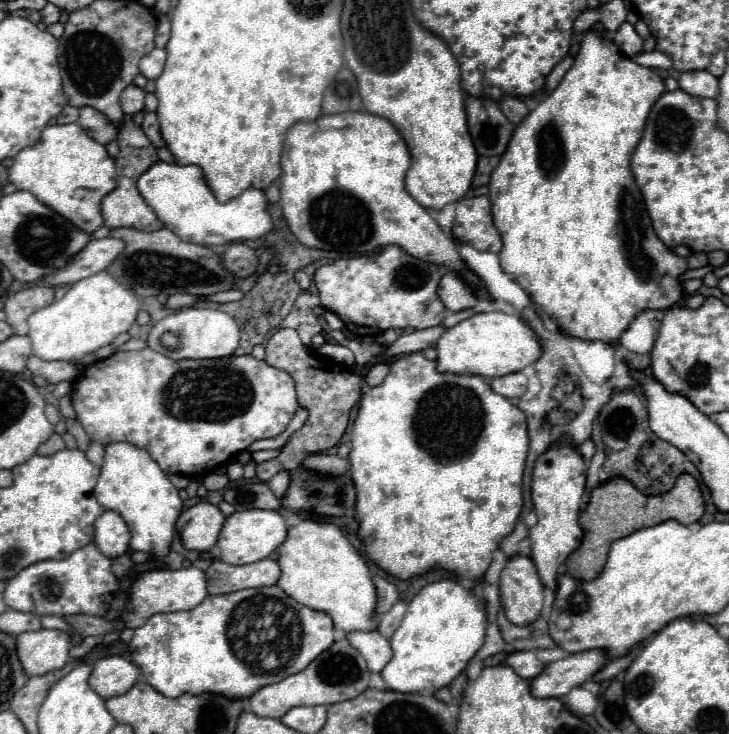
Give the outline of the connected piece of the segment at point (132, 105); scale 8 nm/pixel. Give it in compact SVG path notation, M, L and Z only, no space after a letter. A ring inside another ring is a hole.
M129 85L129 87L121 93L123 113L133 115L133 113L137 113L137 111L143 111L143 105L145 105L145 91L139 89L137 85Z

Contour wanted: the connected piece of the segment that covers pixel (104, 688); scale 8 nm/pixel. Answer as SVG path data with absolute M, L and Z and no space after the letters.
M109 655L93 665L89 685L93 687L93 691L97 691L97 695L109 699L113 695L123 695L125 691L129 691L129 687L137 683L139 673L141 669L125 657Z

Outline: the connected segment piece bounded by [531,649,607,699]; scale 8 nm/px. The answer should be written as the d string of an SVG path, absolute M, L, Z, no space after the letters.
M589 649L573 653L565 659L553 661L545 667L541 675L531 681L531 691L535 697L565 697L573 687L579 687L591 679L607 663L605 649Z

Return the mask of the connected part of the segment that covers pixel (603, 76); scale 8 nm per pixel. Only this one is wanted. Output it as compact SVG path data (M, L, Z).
M587 31L583 35L583 41L581 41L581 47L579 47L579 53L575 57L573 67L565 73L565 77L561 79L557 89L551 91L547 97L543 97L537 103L537 107L515 127L513 137L509 141L509 147L505 149L505 155L501 157L497 169L491 175L489 199L491 199L491 205L493 205L495 227L499 229L501 237L503 237L503 249L499 253L503 271L509 273L529 293L533 303L539 303L543 307L543 311L549 313L549 317L557 323L557 327L561 327L565 333L569 333L573 337L599 339L599 341L605 341L605 343L615 343L615 341L619 341L621 333L629 327L629 323L633 321L633 317L639 311L669 309L683 295L681 283L679 283L677 277L687 271L687 263L685 263L683 257L671 253L661 243L661 239L655 235L655 231L651 227L649 215L645 219L643 197L641 197L641 191L639 191L639 187L633 179L631 161L629 161L631 155L633 155L633 149L637 147L637 143L643 135L643 127L645 127L645 119L649 115L649 109L653 107L653 103L663 93L665 93L663 79L653 69L637 65L633 59L619 53L617 45L611 39L605 39L603 35L599 35L595 31Z

